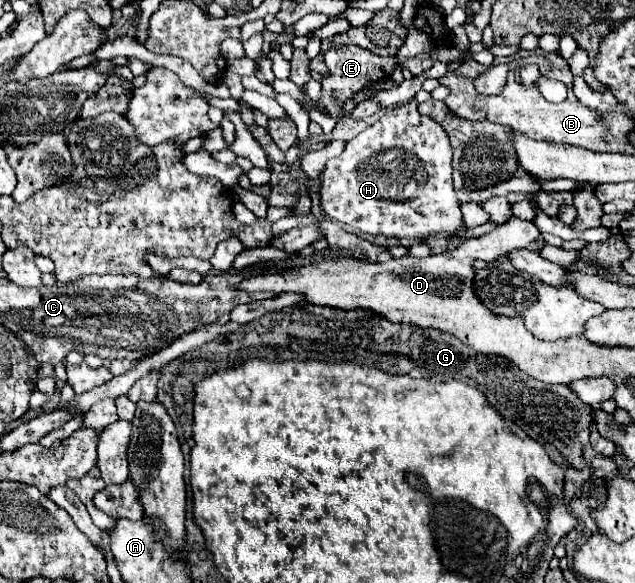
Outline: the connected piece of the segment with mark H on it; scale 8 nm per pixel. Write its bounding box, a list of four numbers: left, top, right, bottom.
[321,97,463,239]

